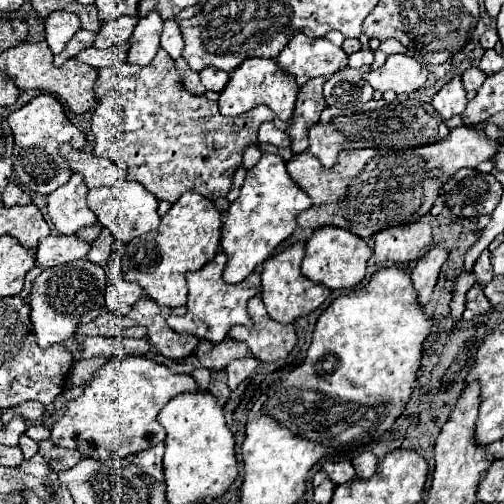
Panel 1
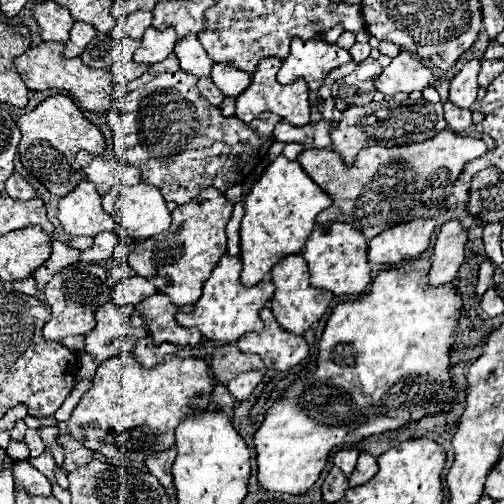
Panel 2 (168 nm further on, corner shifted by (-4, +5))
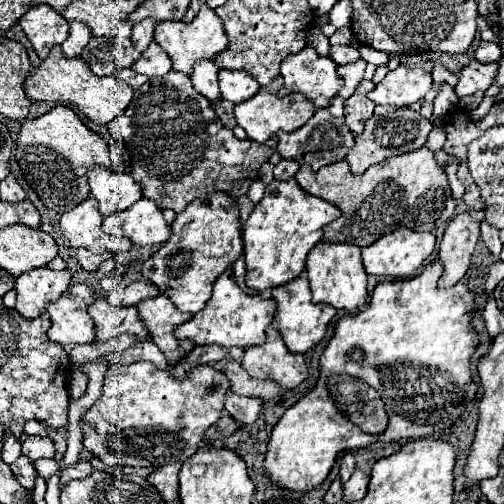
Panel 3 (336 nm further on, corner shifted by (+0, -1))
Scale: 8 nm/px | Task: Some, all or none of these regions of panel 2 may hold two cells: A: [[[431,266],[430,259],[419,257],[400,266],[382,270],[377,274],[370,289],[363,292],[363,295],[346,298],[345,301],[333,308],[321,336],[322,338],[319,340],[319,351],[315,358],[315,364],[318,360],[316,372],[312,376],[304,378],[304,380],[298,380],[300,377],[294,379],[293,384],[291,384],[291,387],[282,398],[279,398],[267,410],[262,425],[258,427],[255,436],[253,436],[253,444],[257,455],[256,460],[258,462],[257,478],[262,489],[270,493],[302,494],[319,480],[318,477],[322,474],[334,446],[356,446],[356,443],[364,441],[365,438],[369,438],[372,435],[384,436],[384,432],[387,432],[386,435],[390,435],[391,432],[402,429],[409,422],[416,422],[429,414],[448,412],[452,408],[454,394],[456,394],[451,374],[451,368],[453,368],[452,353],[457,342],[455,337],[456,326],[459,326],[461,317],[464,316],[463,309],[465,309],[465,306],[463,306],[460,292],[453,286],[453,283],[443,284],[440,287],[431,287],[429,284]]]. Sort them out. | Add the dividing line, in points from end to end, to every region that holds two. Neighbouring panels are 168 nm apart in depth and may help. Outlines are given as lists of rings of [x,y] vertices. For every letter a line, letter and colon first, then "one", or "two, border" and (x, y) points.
A: one

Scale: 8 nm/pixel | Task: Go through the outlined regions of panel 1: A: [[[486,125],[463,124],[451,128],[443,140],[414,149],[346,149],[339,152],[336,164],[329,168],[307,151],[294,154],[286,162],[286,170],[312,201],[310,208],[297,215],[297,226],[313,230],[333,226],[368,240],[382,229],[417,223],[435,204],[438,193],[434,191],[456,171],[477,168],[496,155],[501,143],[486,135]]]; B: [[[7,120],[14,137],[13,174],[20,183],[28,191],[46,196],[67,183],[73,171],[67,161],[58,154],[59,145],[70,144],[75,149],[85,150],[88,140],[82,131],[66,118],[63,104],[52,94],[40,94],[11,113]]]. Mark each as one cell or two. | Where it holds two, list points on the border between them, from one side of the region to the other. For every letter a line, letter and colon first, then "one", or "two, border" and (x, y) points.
A: one
B: one

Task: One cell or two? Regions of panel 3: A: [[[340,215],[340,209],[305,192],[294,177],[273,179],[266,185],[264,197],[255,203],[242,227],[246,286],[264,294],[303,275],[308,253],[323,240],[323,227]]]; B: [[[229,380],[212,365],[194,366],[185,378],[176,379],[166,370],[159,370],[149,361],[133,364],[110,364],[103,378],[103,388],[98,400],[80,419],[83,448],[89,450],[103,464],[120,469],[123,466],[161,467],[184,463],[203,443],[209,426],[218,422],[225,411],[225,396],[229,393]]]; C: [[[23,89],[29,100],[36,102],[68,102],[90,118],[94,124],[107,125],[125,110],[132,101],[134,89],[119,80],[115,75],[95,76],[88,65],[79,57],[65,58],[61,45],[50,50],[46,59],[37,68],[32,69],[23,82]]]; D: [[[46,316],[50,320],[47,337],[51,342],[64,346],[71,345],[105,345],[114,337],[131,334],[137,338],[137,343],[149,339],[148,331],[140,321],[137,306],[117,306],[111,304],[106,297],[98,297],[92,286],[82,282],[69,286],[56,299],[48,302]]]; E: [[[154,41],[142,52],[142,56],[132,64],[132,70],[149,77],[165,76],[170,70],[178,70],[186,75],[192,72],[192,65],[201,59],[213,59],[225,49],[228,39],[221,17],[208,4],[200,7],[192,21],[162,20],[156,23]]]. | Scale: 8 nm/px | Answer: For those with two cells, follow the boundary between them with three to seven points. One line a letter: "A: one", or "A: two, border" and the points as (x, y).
A: one
B: one
C: one
D: two, border (98, 298), (86, 311), (94, 327), (93, 342)
E: two, border (154, 41), (167, 53), (173, 68)

